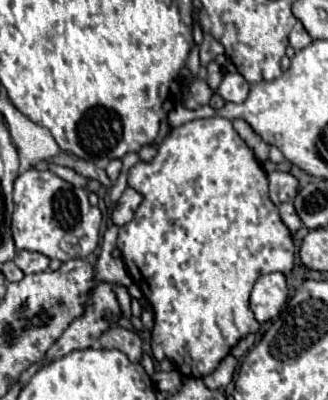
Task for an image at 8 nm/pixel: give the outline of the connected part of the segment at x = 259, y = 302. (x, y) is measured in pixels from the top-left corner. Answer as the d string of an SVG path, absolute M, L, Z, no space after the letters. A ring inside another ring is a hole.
M281 272L263 274L253 286L251 292L251 310L259 324L265 324L279 316L281 306L287 302L287 282Z

